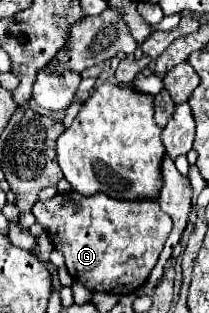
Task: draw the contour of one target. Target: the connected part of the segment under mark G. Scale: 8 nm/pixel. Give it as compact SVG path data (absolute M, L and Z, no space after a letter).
M69 191L49 201L37 201L33 215L53 239L55 249L63 253L65 267L75 281L81 281L89 291L117 295L135 293L143 287L171 233L169 215L151 199L119 201L103 193L85 197Z

